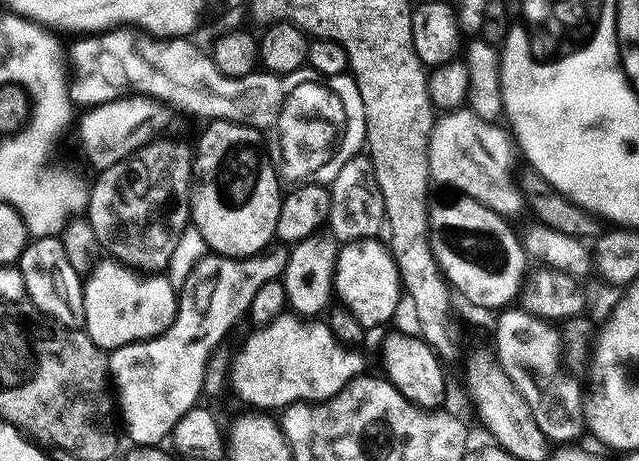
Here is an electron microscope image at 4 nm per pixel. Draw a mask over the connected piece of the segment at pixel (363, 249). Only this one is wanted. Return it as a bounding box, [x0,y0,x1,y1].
[334,238,402,328]

